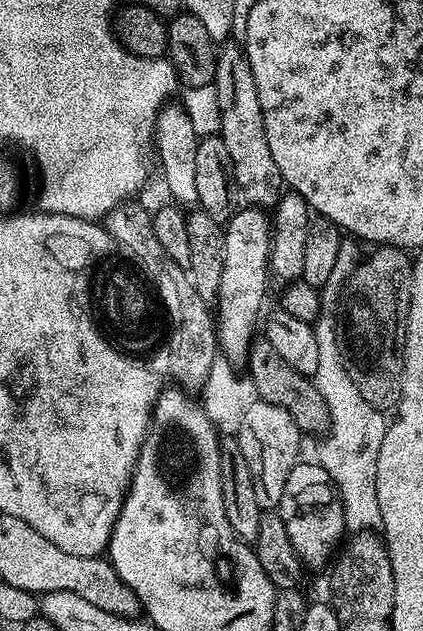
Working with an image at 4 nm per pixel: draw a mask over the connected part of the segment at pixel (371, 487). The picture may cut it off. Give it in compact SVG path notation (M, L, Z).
M341 239L338 246L338 259L334 262L334 271L330 278L319 288L320 315L314 321L316 337L318 338L318 370L314 377L316 388L326 398L328 407L328 431L320 444L320 456L318 462L330 474L332 485L336 487L336 493L340 495L342 502L342 514L344 515L344 526L349 533L376 532L382 529L382 509L378 506L378 486L376 475L378 474L378 450L382 450L382 438L386 427L386 416L381 409L370 406L362 394L358 394L358 386L350 382L350 374L346 374L346 366L342 362L342 354L338 350L336 341L336 306L340 302L340 290L344 287L344 281L350 278L350 274L356 269L362 259L361 245L355 239Z

